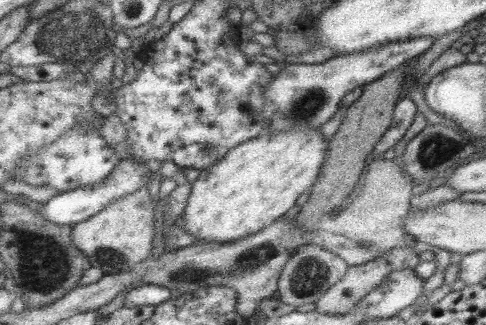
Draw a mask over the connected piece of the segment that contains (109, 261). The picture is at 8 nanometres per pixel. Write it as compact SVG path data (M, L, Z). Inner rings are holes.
M144 186L132 194L126 194L126 197L114 198L110 205L104 206L93 217L72 226L73 243L103 274L128 270L151 257L155 206Z

